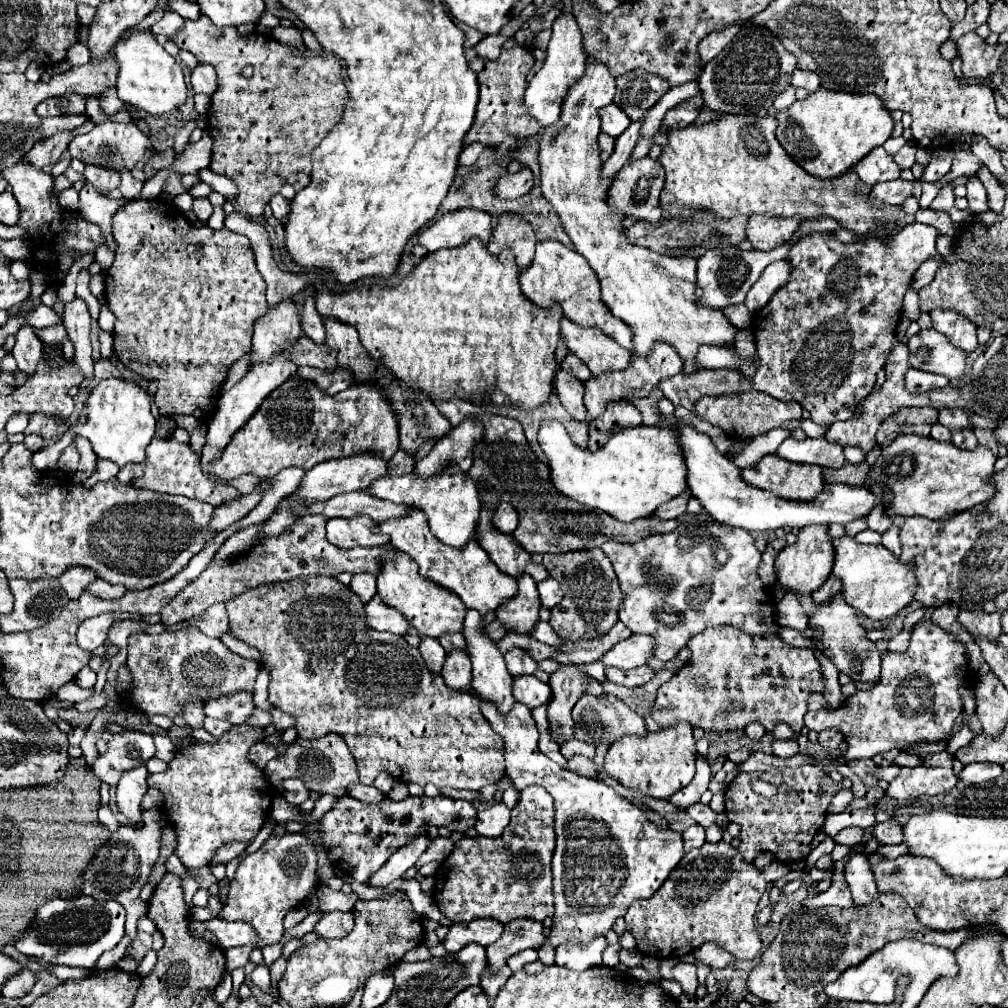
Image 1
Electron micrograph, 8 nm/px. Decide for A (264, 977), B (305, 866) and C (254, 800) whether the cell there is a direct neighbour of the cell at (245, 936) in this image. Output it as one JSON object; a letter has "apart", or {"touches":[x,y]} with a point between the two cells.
{"A":"apart","B":{"touches":[245,923]},"C":"apart"}

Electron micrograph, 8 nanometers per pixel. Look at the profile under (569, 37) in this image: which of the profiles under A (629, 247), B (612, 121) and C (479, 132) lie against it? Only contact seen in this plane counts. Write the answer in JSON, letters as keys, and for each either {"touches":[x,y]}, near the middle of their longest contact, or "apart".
{"A":{"touches":[566,92]},"B":"apart","C":{"touches":[526,111]}}

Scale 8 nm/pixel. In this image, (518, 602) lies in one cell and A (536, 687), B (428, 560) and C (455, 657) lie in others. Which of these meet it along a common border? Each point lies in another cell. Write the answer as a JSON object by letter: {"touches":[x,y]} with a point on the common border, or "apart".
{"A":"apart","B":{"touches":[510,597]},"C":"apart"}

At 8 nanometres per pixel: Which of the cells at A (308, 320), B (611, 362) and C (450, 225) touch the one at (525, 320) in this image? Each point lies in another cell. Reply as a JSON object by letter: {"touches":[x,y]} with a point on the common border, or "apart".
{"A":{"touches":[316,309]},"B":{"touches":[559,325]},"C":{"touches":[459,245]}}

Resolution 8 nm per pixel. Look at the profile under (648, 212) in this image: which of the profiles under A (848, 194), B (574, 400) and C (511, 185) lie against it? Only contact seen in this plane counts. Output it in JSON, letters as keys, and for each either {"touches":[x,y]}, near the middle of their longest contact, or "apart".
{"A":{"touches":[662,187]},"B":"apart","C":"apart"}

